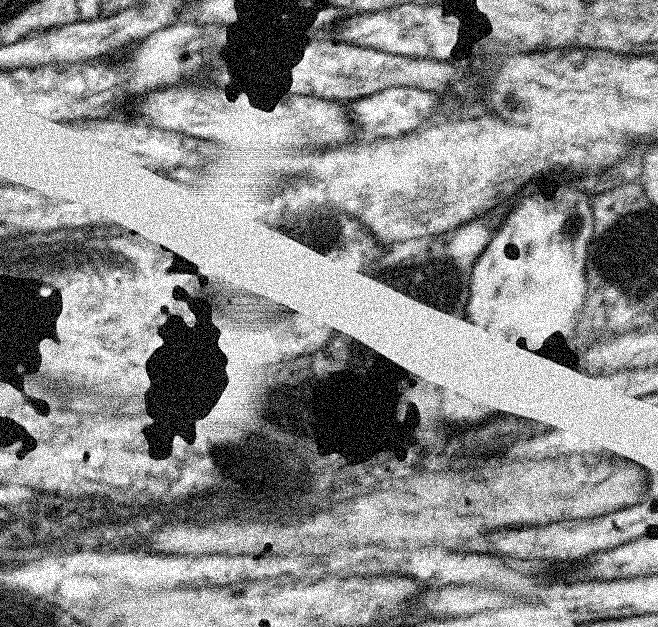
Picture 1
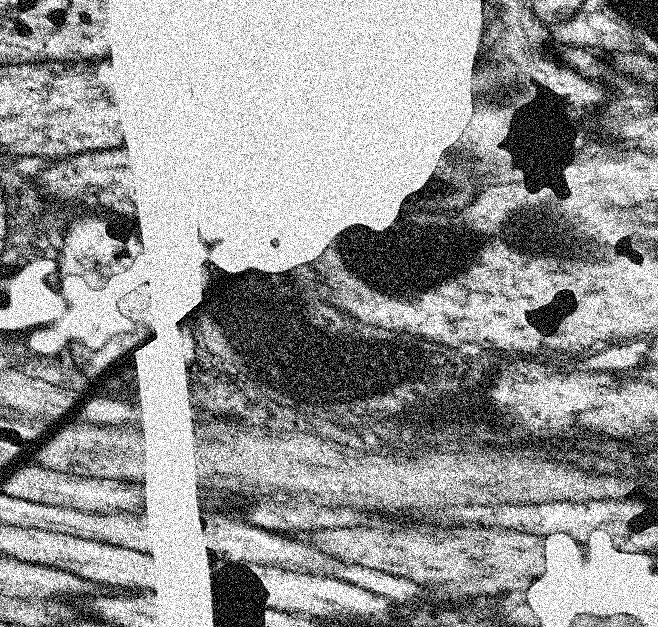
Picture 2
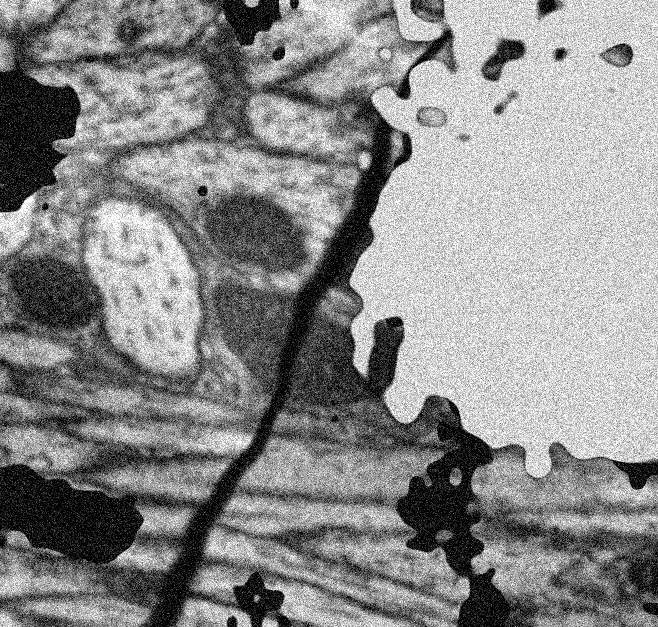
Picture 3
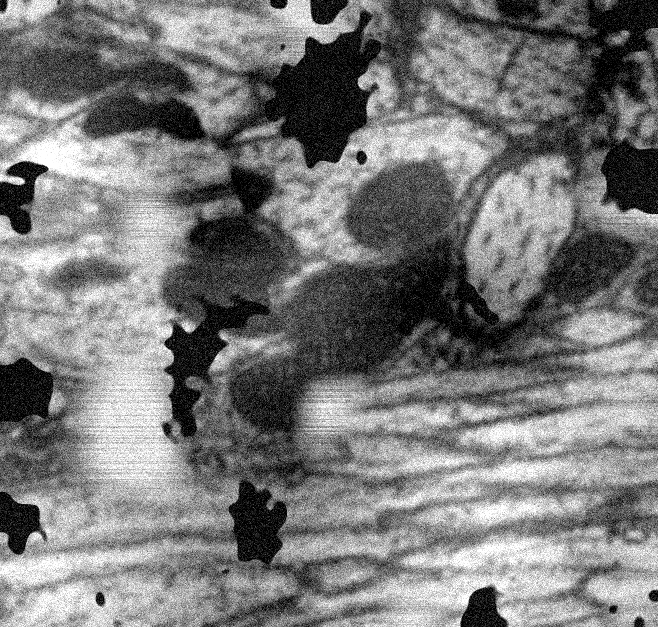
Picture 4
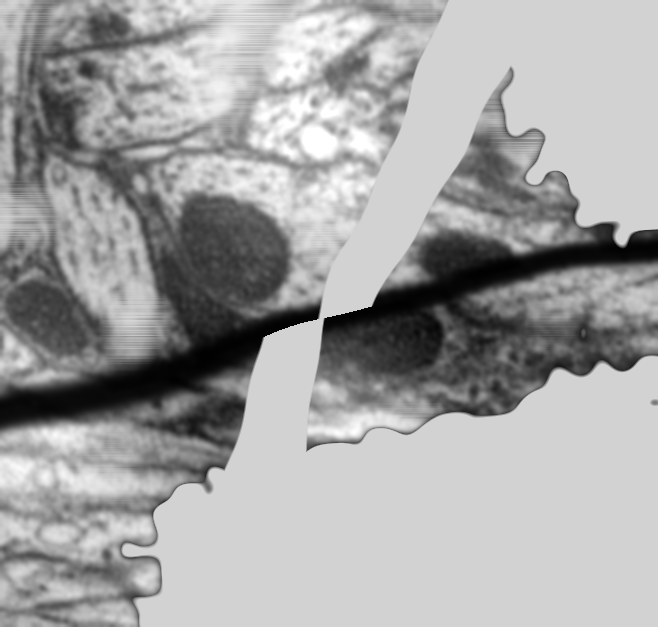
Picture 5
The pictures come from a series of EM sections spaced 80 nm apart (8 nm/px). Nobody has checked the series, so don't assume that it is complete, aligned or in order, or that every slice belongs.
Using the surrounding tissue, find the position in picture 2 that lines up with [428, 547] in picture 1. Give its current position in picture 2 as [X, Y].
[244, 489]

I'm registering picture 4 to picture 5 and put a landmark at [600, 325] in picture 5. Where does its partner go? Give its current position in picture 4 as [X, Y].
[85, 366]

